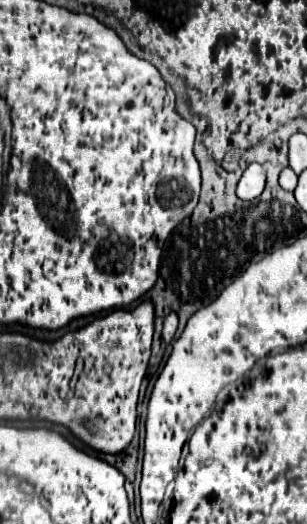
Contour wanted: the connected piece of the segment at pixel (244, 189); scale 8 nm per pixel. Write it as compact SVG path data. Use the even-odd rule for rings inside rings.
M252 163L252 165L244 171L244 175L242 175L240 183L238 183L236 193L238 193L240 199L250 201L250 199L260 197L262 191L264 191L264 187L266 187L266 171L264 171L262 165Z

